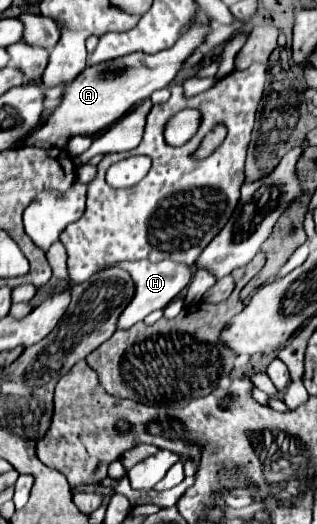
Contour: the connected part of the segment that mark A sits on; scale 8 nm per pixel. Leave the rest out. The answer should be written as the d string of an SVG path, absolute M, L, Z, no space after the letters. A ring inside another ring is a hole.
M199 23L195 27L189 27L187 33L179 37L179 41L165 51L159 51L155 55L147 53L131 53L113 61L97 63L85 67L71 83L65 85L63 101L57 109L51 111L51 115L43 121L41 127L37 127L29 137L21 139L21 147L65 147L67 141L75 135L91 137L105 127L113 125L117 119L121 119L133 105L147 99L153 91L165 89L181 69L187 55L191 55L209 33L209 27L205 23Z

